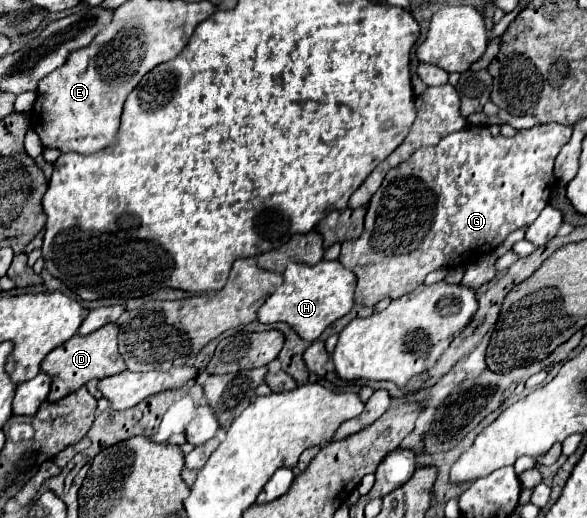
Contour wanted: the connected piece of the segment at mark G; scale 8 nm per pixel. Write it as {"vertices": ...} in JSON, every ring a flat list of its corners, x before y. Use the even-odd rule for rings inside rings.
{"vertices":[[467,124,463,130,443,138,437,146,423,146,409,160,391,168,367,206,361,238,341,246,339,262,357,276,355,304,375,306,383,298,401,298,423,284,429,272,443,266,467,266,497,248,513,230,535,222,549,202,555,186,553,164,561,146,571,138,571,132,563,124,543,124,505,138,491,136,487,126]]}

